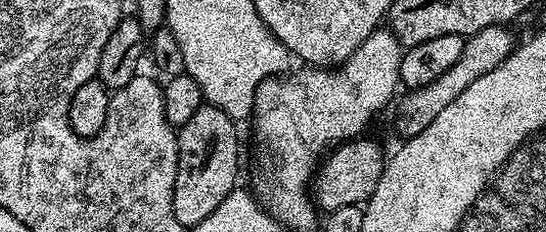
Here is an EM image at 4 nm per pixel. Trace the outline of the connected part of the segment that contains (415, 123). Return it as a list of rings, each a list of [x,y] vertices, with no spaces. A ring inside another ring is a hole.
[[[504,24],[487,26],[487,30],[479,30],[474,36],[466,39],[463,54],[459,54],[459,62],[455,62],[455,66],[451,66],[451,70],[447,70],[435,82],[429,82],[427,86],[406,91],[404,93],[406,96],[400,97],[401,105],[397,108],[397,132],[401,138],[423,134],[423,130],[427,130],[427,126],[431,126],[431,122],[435,122],[435,117],[450,102],[455,102],[455,98],[459,98],[459,94],[463,94],[463,90],[467,90],[467,86],[471,86],[471,82],[475,82],[475,78],[483,78],[483,74],[491,74],[491,70],[495,70],[495,66],[504,62],[513,53],[515,47],[515,39],[513,40],[509,31],[510,29]]]

